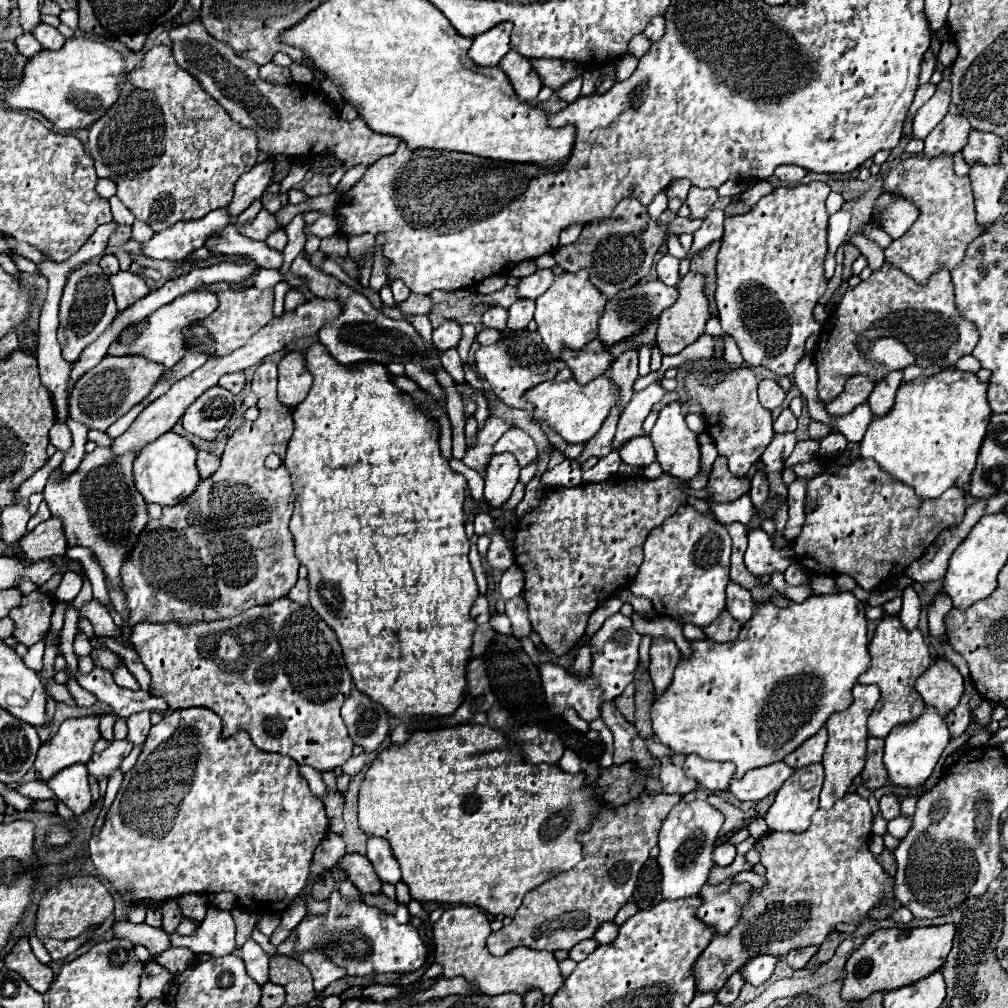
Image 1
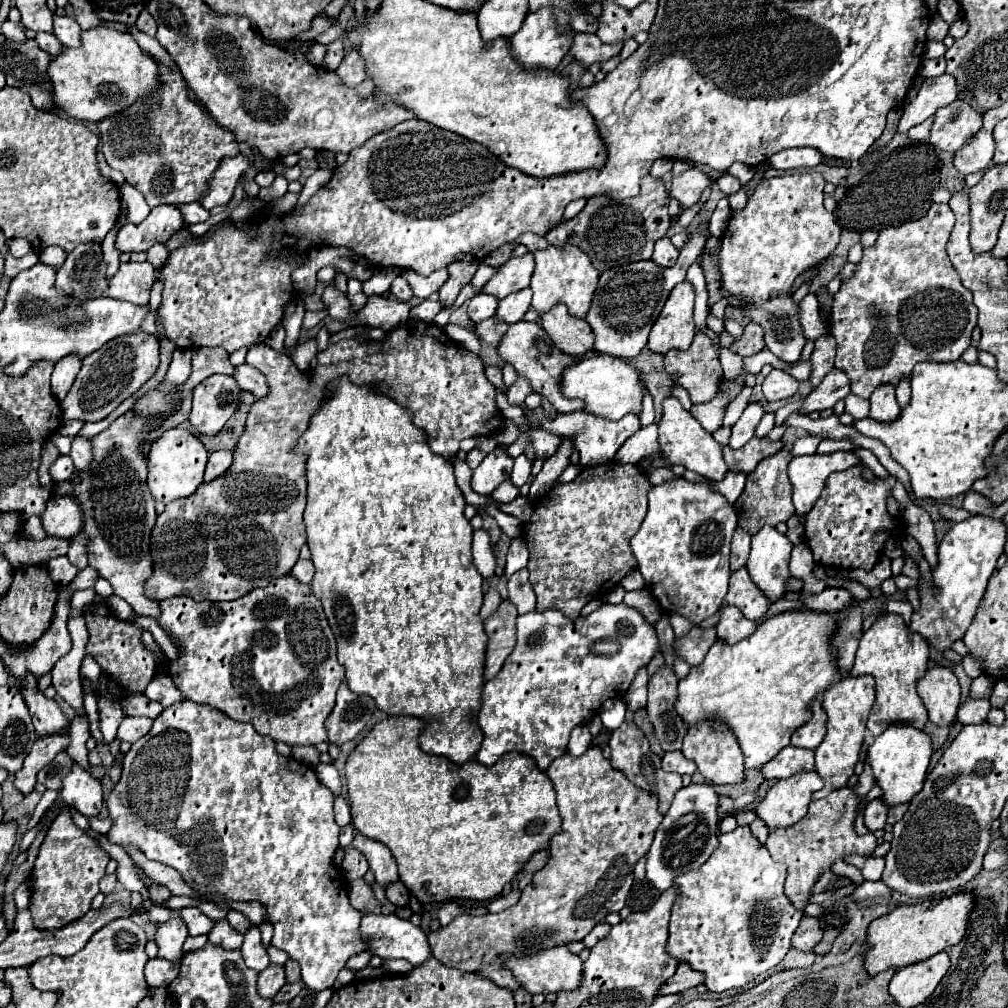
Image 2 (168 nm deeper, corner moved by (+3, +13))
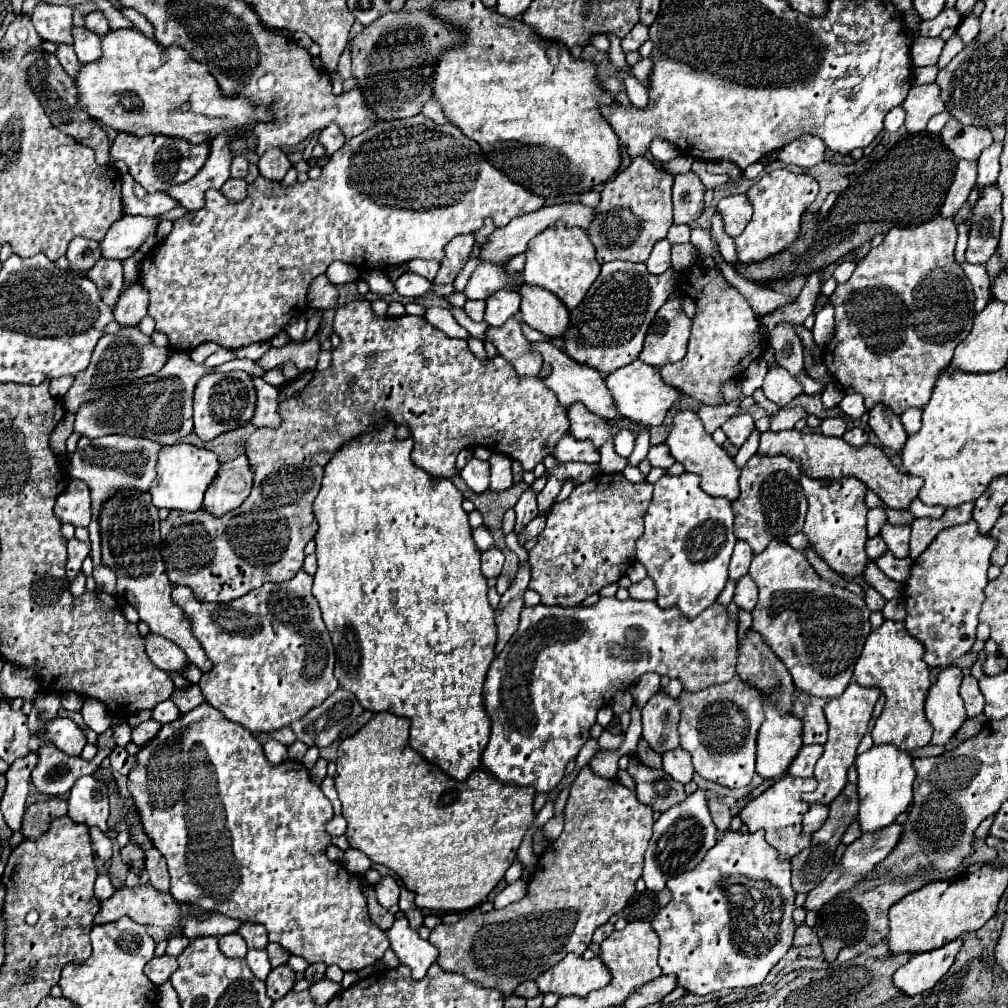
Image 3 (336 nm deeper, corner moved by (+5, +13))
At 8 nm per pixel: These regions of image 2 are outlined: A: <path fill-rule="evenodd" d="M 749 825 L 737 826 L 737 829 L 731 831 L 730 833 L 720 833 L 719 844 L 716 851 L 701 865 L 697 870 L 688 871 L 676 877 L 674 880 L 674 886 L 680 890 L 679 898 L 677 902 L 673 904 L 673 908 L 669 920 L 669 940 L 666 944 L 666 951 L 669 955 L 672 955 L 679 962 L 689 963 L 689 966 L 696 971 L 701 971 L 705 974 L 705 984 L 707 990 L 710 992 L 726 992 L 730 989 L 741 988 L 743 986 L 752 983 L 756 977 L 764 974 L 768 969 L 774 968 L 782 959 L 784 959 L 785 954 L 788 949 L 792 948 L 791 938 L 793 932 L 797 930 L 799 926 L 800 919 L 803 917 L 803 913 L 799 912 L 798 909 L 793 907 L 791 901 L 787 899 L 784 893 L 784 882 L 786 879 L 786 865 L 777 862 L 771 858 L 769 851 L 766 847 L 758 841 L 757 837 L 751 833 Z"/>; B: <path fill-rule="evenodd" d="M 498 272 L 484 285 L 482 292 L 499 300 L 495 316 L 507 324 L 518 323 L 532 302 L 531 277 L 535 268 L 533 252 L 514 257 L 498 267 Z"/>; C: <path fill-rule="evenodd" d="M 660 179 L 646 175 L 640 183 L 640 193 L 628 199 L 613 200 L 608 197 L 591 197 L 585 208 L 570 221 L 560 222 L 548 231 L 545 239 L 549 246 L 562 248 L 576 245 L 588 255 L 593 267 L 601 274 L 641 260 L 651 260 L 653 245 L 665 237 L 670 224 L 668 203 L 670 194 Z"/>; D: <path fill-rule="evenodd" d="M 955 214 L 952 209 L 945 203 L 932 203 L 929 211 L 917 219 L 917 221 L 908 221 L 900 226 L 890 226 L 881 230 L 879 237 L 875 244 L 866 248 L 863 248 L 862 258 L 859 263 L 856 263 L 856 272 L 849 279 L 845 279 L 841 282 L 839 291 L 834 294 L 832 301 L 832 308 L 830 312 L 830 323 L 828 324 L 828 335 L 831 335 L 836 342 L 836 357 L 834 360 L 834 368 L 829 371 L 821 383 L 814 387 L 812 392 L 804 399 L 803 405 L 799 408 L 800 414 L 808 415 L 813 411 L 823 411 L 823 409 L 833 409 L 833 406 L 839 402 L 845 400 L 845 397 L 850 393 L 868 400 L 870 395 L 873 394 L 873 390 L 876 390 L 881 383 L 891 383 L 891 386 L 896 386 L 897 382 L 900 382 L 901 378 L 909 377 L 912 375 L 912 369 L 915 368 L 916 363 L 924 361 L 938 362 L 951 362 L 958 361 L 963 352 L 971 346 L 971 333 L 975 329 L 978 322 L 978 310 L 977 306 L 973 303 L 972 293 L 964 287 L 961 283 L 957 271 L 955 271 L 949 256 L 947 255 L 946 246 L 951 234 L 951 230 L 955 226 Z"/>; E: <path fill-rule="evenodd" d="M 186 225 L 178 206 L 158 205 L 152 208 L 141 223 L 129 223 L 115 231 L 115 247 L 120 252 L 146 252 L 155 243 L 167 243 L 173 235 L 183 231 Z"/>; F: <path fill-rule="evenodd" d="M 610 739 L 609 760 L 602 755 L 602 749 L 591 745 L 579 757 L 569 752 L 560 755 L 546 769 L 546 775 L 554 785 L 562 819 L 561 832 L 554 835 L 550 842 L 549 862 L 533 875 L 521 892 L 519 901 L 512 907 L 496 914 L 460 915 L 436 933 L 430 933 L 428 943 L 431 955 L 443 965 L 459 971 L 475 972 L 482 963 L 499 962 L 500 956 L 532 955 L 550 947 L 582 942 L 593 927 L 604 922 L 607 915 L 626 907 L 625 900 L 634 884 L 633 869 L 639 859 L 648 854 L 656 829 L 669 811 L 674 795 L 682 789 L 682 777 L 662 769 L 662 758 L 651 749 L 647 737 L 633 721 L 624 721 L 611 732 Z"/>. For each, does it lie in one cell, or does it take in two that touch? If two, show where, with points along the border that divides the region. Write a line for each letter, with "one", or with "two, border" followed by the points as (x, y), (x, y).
A: one
B: two, border (529, 287), (526, 286), (511, 292), (499, 300)
C: one
D: two, border (834, 368), (841, 369), (848, 377), (851, 392)
E: one
F: two, border (607, 760), (635, 785), (648, 790), (656, 796), (657, 810), (662, 816)

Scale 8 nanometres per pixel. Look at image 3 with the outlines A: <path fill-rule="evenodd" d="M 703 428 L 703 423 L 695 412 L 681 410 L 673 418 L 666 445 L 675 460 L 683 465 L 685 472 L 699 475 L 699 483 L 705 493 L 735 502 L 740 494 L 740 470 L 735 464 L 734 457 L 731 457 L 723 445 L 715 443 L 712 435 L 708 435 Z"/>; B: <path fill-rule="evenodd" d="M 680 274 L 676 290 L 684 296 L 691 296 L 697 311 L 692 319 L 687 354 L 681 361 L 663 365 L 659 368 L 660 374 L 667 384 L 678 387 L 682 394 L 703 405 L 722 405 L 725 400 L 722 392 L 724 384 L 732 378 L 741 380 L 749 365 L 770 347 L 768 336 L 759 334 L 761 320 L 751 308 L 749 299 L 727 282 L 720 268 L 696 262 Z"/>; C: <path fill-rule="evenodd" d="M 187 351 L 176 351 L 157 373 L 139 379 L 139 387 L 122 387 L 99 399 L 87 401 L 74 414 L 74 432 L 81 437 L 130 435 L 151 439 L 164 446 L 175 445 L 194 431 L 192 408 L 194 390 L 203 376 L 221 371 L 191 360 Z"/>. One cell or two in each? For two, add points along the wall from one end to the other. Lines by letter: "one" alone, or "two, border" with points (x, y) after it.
A: one
B: one
C: one

